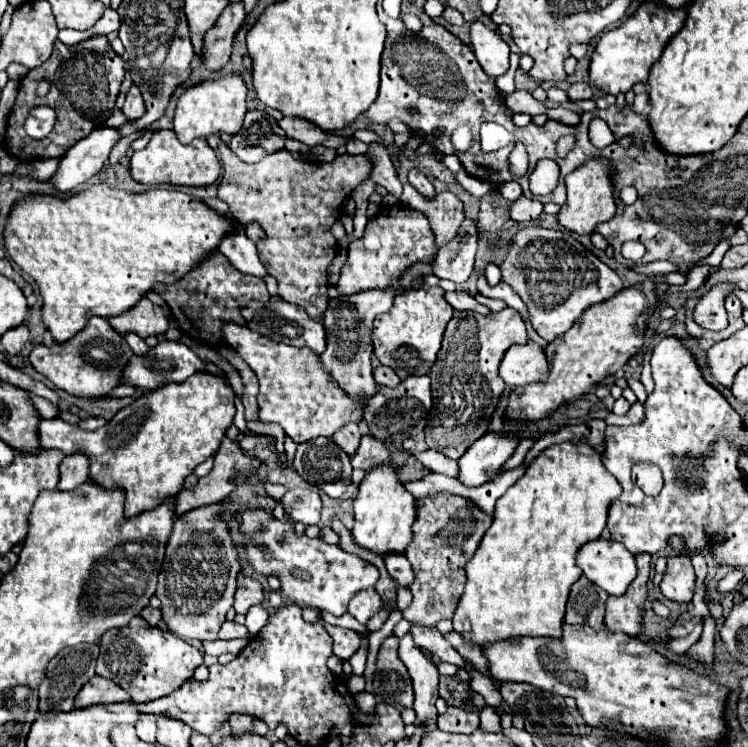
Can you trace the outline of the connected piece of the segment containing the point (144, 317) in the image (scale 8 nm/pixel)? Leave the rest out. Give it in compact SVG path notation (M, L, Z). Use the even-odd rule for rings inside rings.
M146 297L142 299L142 303L130 309L130 313L124 313L122 317L112 317L108 321L118 333L136 333L142 339L150 335L164 335L168 331L168 319L164 311Z

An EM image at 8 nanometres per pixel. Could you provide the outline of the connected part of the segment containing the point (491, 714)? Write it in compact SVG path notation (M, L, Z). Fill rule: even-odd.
M488 707L484 713L480 713L480 727L484 731L500 731L500 717L492 707Z

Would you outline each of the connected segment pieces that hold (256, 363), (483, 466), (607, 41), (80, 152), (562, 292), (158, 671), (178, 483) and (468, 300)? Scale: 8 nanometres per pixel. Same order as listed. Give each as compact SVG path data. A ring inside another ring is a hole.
M224 323L224 337L226 343L236 349L236 353L258 377L260 419L278 423L294 443L312 441L316 437L332 437L344 425L362 421L366 399L352 399L346 391L342 391L330 373L322 367L320 355L316 355L312 349L298 349L278 343L234 323Z
M488 433L480 437L468 451L458 459L460 475L458 479L468 487L478 487L484 481L488 481L488 475L502 467L516 451L518 437L506 435L498 437L494 433Z
M648 1L642 3L642 7L632 17L628 17L620 27L604 33L602 39L598 41L598 45L592 53L592 59L590 59L590 69L588 69L590 71L590 83L596 85L602 93L610 93L610 95L630 91L634 83L646 83L650 67L658 61L664 47L672 39L672 35L676 35L682 29L684 19L686 19L686 7L682 7L682 9L662 9L662 7L648 3Z
M98 127L90 137L84 137L66 151L58 171L48 179L58 191L72 193L78 185L94 177L108 161L110 149L118 143L118 131L110 127Z
M544 227L520 229L508 245L504 263L500 265L502 281L526 303L528 319L534 331L548 343L564 335L584 309L614 297L624 285L616 271L594 257L574 237Z
M134 617L126 627L118 629L112 645L108 645L108 633L100 639L96 673L112 679L118 687L128 691L134 703L148 703L180 689L184 681L194 675L196 667L202 665L202 661L202 653L190 643L170 631L148 625L142 617Z
M196 373L180 385L170 383L138 397L98 431L86 431L62 419L42 419L38 435L44 449L86 455L92 483L106 489L124 489L124 515L130 519L172 501L184 489L184 479L218 451L234 413L234 391L228 381L210 373Z
M454 291L454 293L446 293L444 295L446 301L456 309L456 311L474 311L474 313L480 313L480 315L490 315L490 309L480 305L472 295L468 293L460 293L460 291Z

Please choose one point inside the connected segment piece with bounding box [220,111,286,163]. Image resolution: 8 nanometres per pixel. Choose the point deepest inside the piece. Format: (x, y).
(260, 135)

